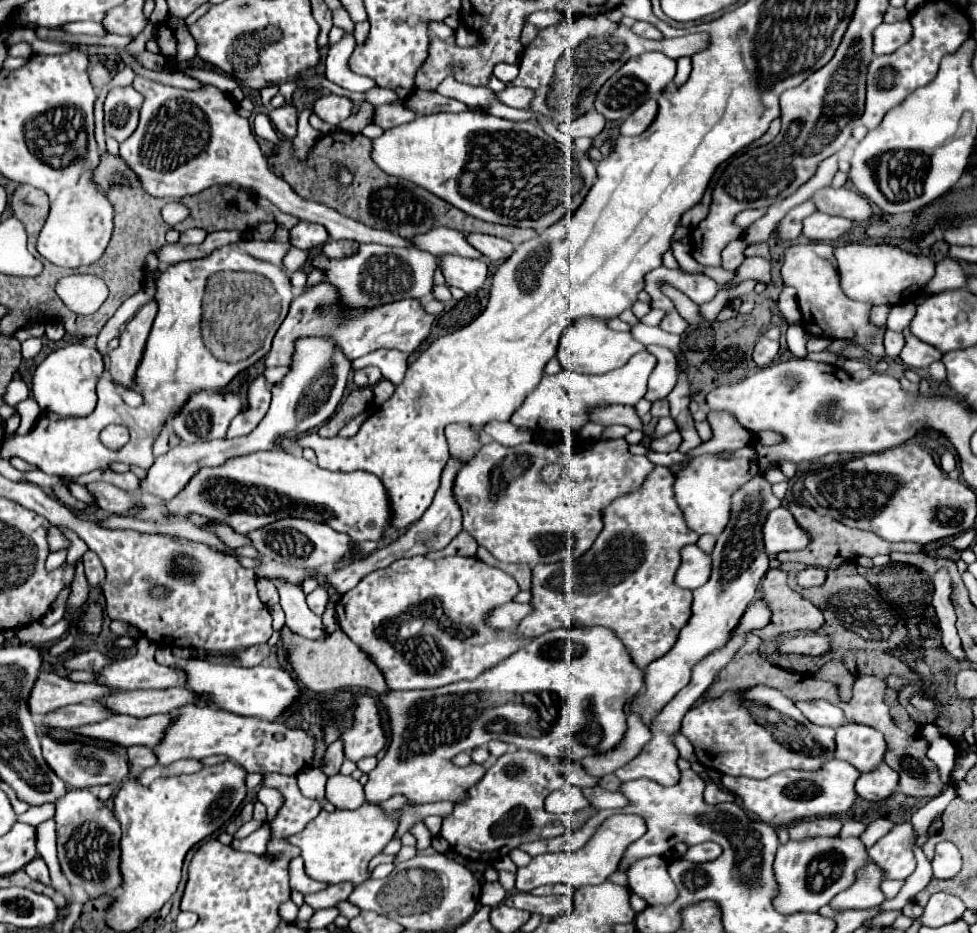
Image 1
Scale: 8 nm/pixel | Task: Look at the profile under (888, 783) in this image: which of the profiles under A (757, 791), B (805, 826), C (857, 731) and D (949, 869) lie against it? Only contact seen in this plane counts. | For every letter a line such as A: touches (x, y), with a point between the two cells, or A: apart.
A: touches (855, 789)
B: apart
C: touches (872, 770)
D: apart

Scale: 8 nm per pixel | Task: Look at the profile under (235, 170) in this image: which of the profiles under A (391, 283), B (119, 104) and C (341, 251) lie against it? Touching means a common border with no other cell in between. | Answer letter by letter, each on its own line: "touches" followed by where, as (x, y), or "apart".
A: touches (386, 245)
B: touches (139, 112)
C: touches (344, 239)

